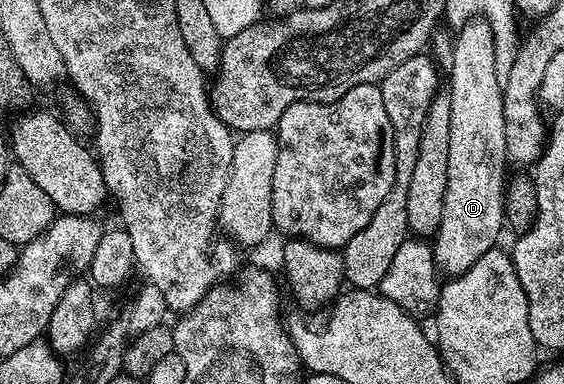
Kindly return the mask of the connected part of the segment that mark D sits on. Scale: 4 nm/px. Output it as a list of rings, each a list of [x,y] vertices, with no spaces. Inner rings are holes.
[[[477,17],[458,27],[456,34],[449,63],[449,180],[445,184],[441,224],[433,236],[436,267],[447,276],[463,274],[485,252],[496,249],[495,241],[505,230],[503,200],[509,169],[503,88],[495,63],[493,32],[484,18]]]

